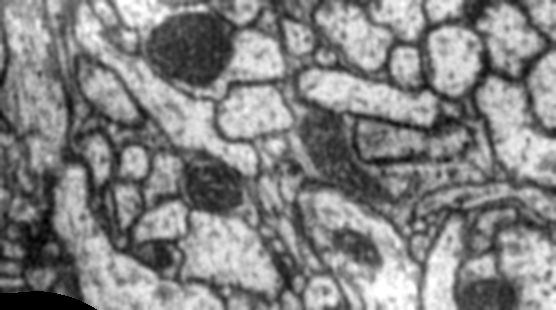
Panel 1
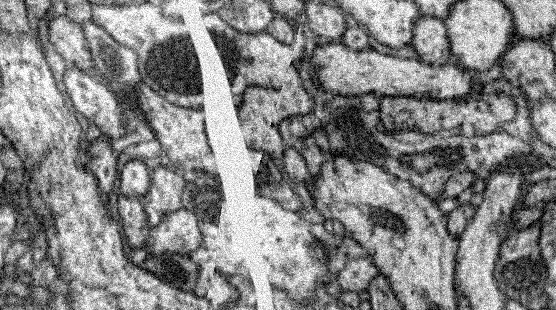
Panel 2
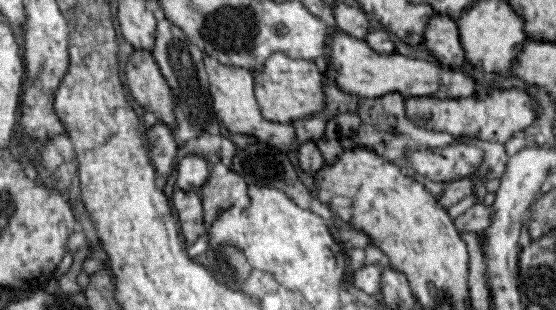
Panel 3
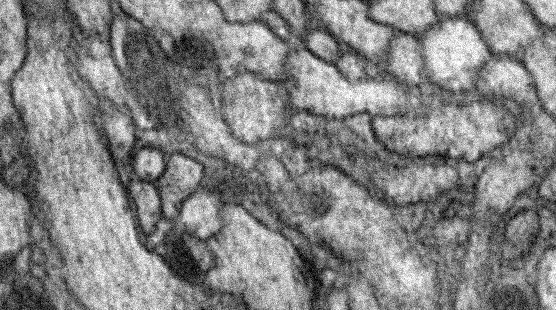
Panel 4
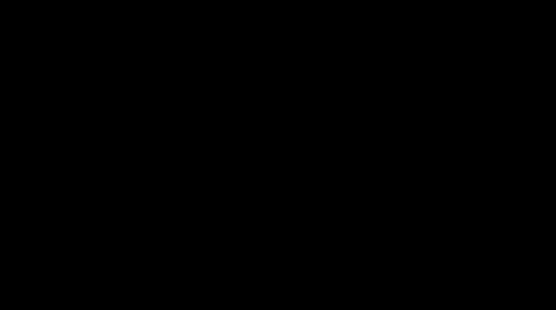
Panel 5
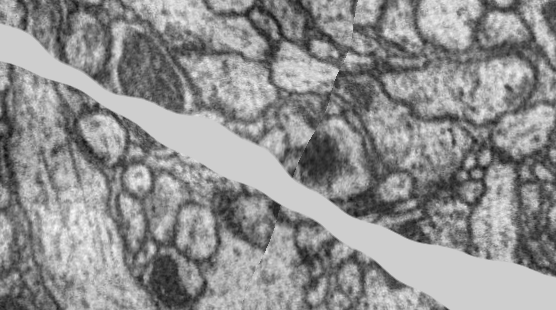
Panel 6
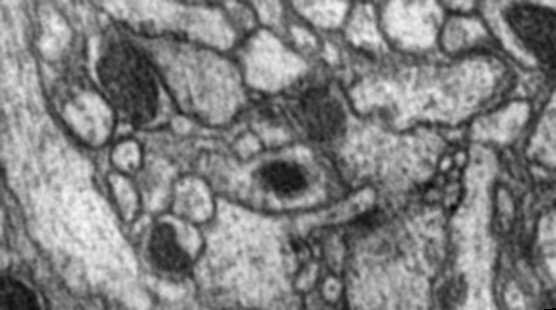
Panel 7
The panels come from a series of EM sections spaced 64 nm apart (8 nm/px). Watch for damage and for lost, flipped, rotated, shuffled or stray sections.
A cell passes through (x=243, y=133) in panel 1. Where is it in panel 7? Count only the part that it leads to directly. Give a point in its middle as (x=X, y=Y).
(x=207, y=85)

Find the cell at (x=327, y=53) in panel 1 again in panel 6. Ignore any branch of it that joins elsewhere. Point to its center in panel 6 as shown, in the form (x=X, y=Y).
(x=363, y=45)

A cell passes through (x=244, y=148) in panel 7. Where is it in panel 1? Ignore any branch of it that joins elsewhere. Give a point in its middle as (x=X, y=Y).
(x=269, y=194)

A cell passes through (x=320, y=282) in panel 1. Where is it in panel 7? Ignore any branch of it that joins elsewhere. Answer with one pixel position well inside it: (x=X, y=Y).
(x=332, y=288)

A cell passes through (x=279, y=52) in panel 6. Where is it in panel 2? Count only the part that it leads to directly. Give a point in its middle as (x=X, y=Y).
(x=354, y=73)

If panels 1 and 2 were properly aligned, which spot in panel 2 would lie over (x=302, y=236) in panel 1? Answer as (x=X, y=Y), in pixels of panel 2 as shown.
(x=337, y=216)

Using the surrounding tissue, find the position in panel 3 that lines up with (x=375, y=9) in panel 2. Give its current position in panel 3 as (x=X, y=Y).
(x=396, y=11)

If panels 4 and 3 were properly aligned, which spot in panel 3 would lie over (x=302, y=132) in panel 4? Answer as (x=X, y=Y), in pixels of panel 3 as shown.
(x=333, y=110)

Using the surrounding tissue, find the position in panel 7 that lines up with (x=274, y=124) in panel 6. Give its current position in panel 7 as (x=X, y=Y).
(x=248, y=131)

